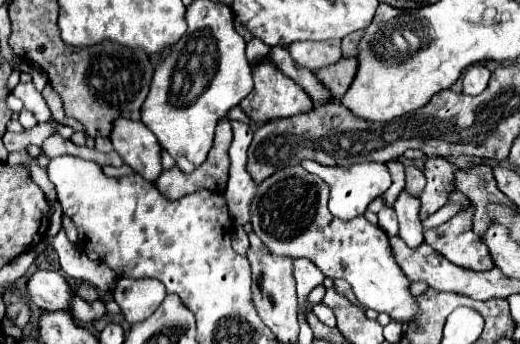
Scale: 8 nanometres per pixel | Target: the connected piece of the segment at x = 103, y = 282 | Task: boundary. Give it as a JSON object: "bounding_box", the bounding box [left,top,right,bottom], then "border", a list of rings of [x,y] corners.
{"bounding_box":[42,228,116,292],"border":[[[60,228],[60,232],[56,236],[46,236],[42,244],[44,244],[44,248],[52,246],[58,252],[64,274],[78,278],[82,282],[90,282],[100,292],[108,292],[114,288],[116,274],[104,262],[94,262],[88,256],[84,256],[84,252],[80,252],[80,246],[70,244],[64,228]]]}

